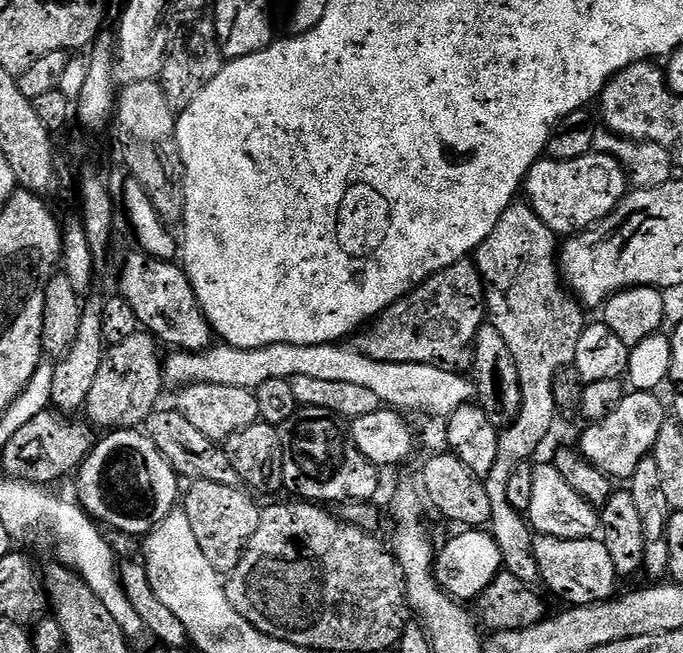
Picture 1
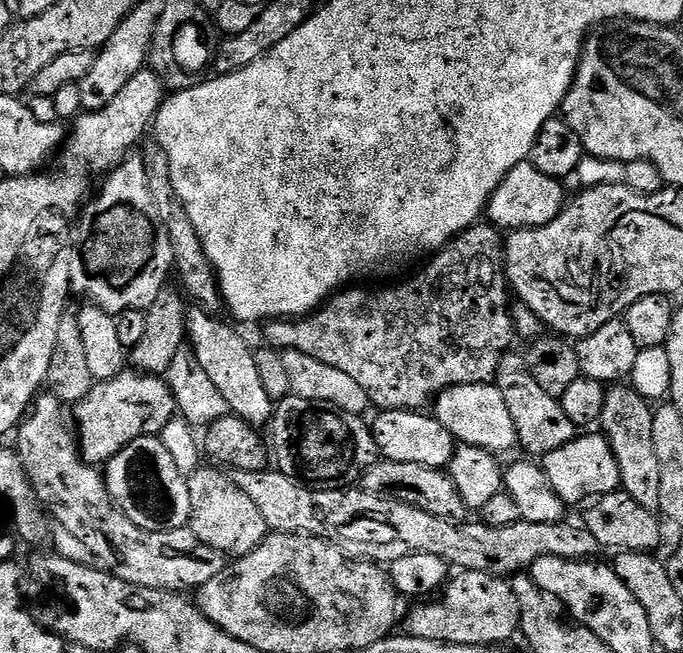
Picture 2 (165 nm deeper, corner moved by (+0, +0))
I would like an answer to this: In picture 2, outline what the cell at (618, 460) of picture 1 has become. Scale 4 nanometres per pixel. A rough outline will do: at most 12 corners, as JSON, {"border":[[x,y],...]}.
{"border":[[603,434],[577,435],[540,462],[565,506],[620,488]]}

